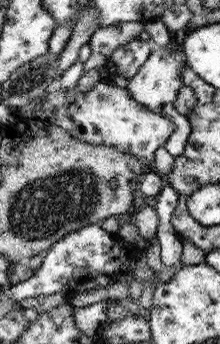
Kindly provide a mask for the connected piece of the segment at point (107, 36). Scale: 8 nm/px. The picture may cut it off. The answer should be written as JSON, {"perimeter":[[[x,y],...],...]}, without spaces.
{"perimeter":[[[120,22],[114,26],[96,29],[89,41],[90,56],[83,62],[84,73],[104,65],[120,45],[124,46],[137,39],[140,32],[145,30],[144,27],[143,22]]]}

